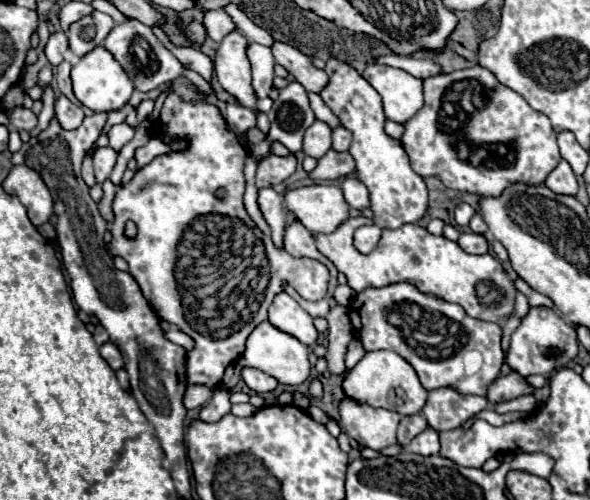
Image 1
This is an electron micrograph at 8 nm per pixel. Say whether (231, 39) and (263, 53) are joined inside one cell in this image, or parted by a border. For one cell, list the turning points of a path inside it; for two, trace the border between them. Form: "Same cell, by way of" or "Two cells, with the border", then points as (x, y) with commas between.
Two cells, with the border (248, 42), (246, 47), (246, 53), (251, 67), (252, 85), (255, 89), (258, 99)

